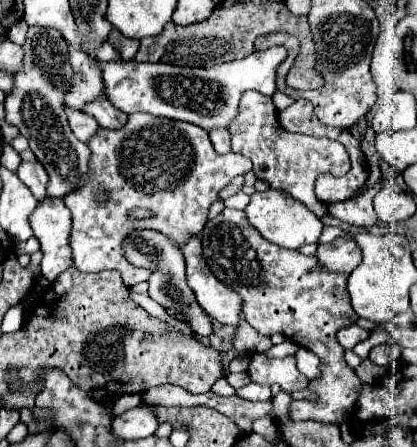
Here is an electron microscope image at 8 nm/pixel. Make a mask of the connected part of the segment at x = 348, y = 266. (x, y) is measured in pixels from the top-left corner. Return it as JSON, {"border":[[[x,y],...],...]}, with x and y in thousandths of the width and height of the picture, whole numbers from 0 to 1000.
{"border":[[[813,530],[784,548],[765,548],[760,575],[784,602],[823,606],[832,615],[866,588],[866,562],[842,530]]]}

